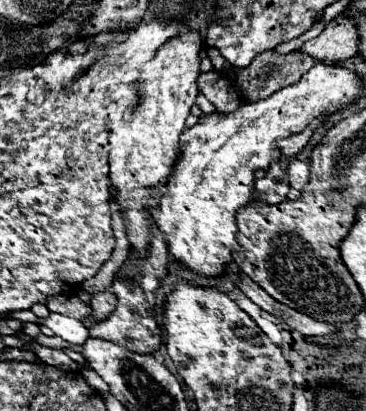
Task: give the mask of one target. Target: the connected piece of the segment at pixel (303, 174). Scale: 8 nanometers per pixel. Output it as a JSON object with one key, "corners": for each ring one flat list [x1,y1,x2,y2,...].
{"corners":[[292,160,288,164,288,180,292,188,302,192,304,186,308,184,308,166,302,160]]}

